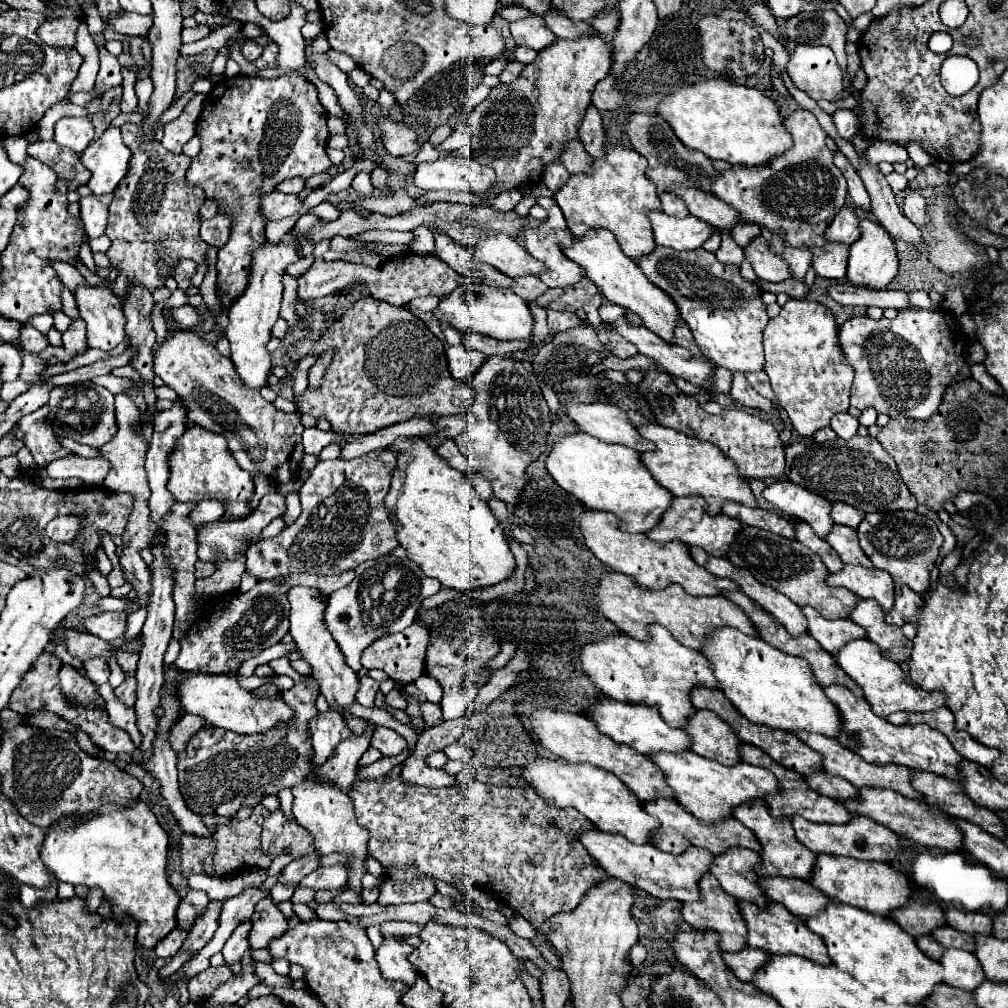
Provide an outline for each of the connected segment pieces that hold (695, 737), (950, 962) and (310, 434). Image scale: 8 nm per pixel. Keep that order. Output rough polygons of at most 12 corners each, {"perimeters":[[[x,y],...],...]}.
{"perimeters":[[[711,711],[685,729],[691,751],[721,765],[741,763],[735,731]],[[945,949],[941,965],[951,987],[975,991],[985,981],[973,953]],[[317,427],[303,431],[305,451],[319,455],[337,439],[333,431]]]}

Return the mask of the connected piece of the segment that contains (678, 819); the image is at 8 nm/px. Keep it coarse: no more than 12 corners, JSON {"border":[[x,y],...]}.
{"border":[[675,799],[643,803],[661,821],[653,845],[679,855],[693,845],[721,855],[761,851],[737,819],[707,825]]}

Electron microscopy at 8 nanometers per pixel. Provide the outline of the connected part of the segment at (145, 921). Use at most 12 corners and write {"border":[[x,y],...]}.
{"border":[[139,801],[63,817],[41,859],[153,949],[177,927],[167,833]]}

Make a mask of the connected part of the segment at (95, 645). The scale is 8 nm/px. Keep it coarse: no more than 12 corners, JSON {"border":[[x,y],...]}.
{"border":[[59,629],[55,641],[65,639],[71,655],[81,661],[111,657],[117,651],[89,633]]}

